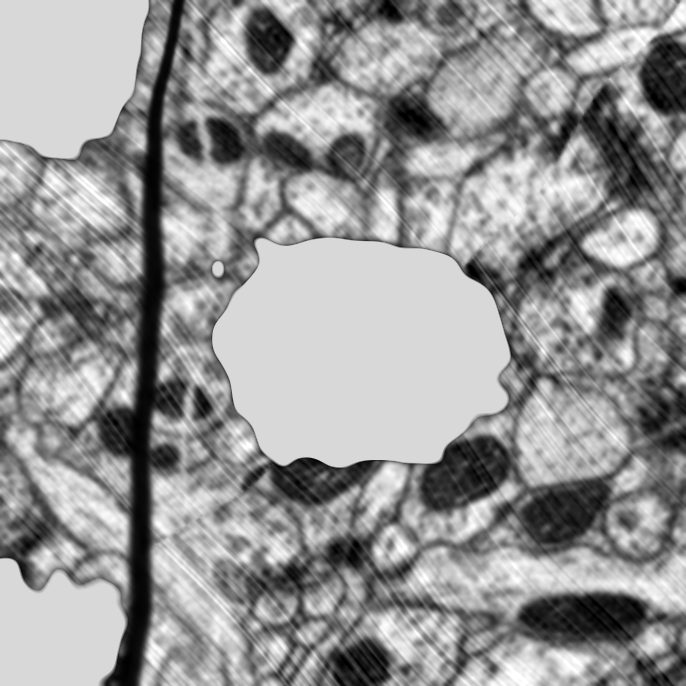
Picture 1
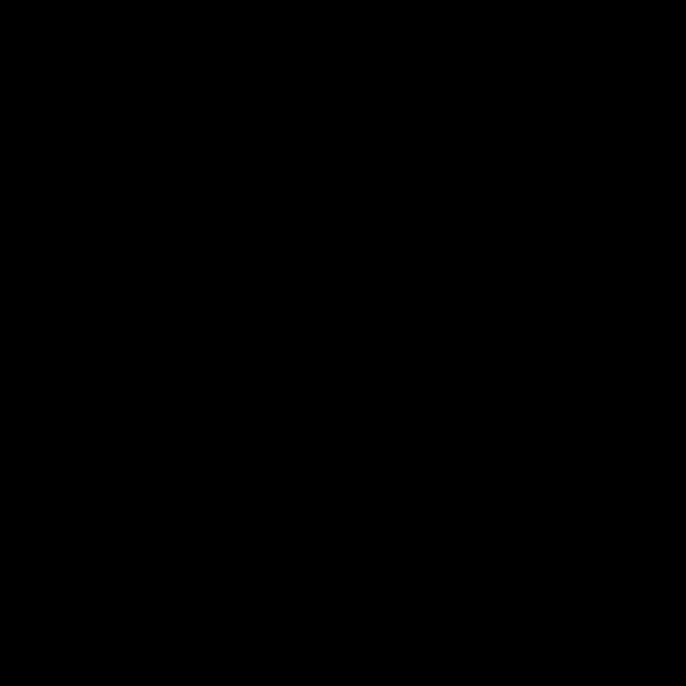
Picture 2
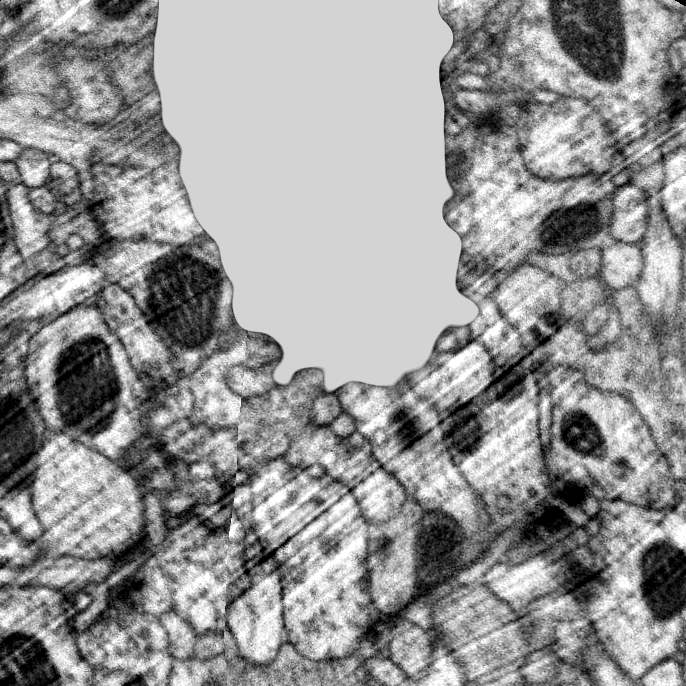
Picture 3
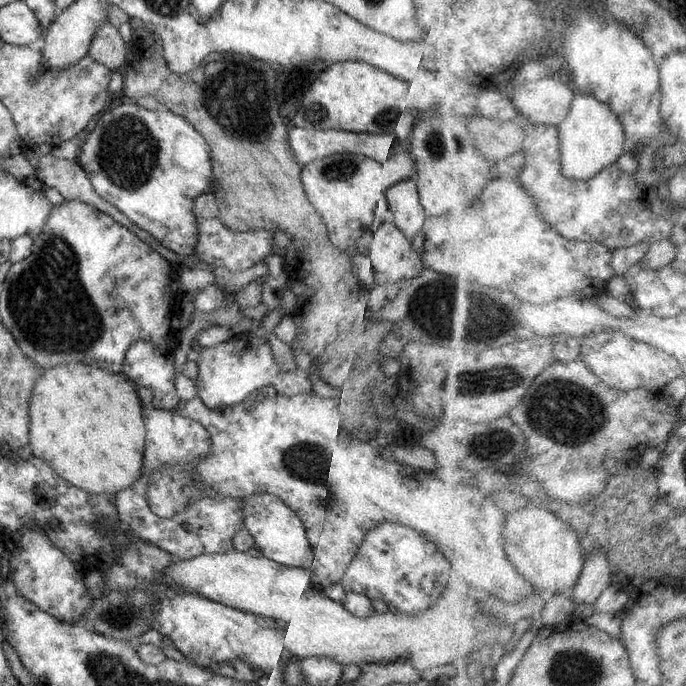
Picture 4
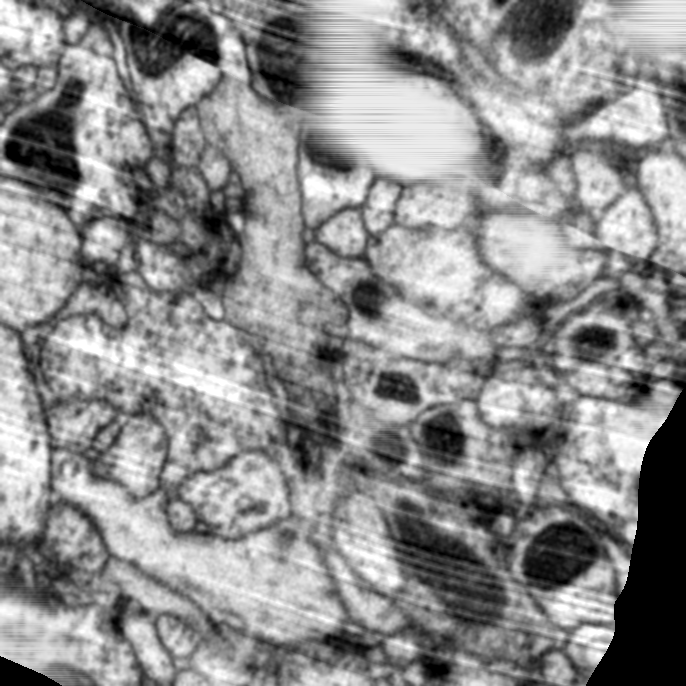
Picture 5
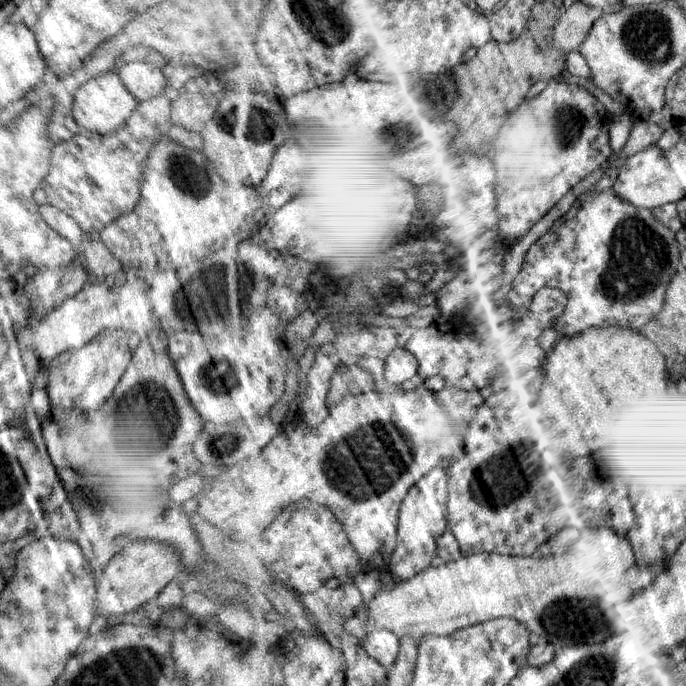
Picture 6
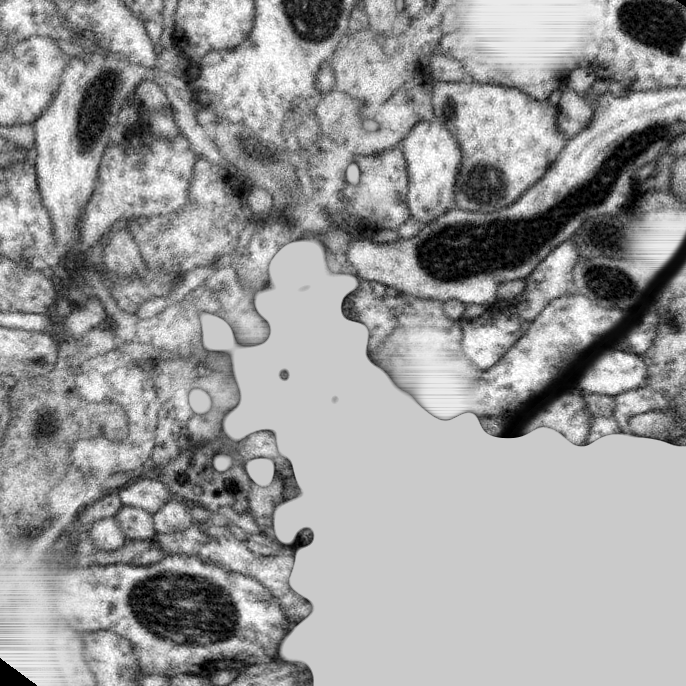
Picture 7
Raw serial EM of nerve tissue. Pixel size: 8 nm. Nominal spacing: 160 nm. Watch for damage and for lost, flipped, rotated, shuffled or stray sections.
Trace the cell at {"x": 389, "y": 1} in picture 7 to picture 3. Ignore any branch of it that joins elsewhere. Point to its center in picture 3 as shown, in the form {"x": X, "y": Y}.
{"x": 577, "y": 298}

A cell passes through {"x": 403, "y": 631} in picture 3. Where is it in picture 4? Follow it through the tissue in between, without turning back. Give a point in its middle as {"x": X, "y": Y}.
{"x": 107, "y": 47}

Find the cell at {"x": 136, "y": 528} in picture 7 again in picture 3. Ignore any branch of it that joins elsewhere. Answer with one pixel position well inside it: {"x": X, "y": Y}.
{"x": 32, "y": 165}

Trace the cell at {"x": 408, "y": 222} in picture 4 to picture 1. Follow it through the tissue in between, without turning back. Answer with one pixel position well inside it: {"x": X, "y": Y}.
{"x": 265, "y": 196}

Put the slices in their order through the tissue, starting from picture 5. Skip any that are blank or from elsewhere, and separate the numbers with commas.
5, 4, 6, 1, 3, 7

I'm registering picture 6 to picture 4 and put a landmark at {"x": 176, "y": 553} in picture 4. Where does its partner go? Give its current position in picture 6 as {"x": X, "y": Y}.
{"x": 534, "y": 552}

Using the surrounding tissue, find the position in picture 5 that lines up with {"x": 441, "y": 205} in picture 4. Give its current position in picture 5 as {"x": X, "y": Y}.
{"x": 427, "y": 217}

